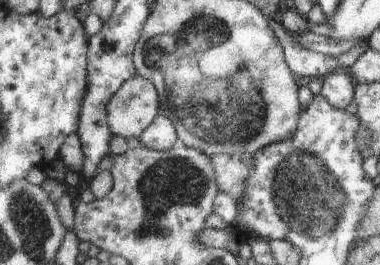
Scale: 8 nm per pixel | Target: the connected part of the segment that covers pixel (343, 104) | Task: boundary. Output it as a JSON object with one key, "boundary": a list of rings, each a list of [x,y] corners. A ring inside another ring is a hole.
{"boundary":[[[349,69],[335,71],[325,78],[321,94],[326,96],[337,108],[353,114],[356,85]]]}

